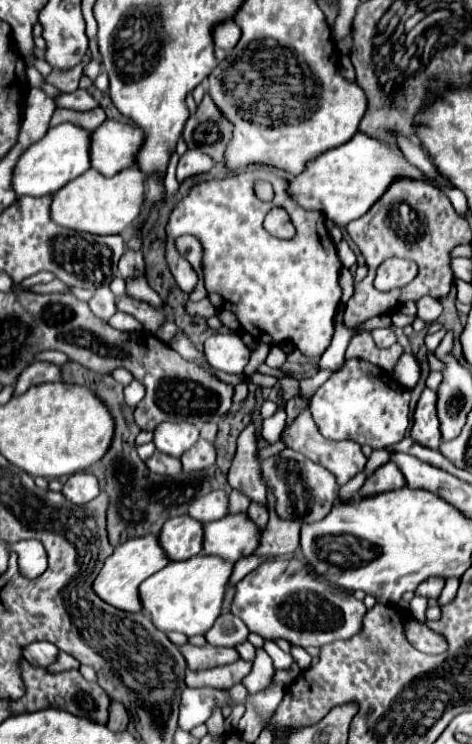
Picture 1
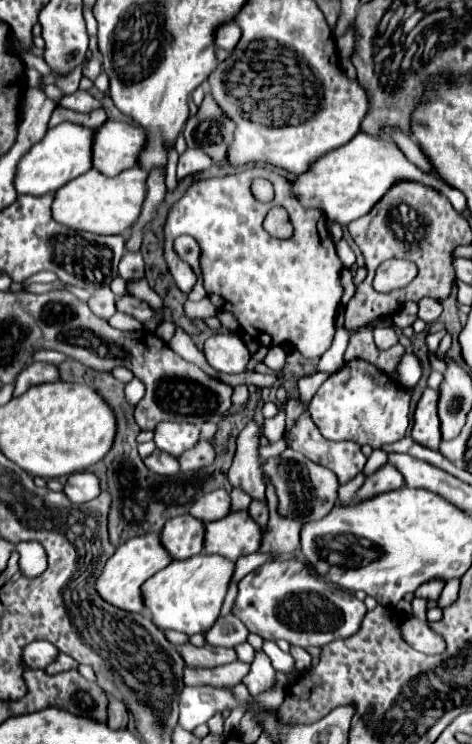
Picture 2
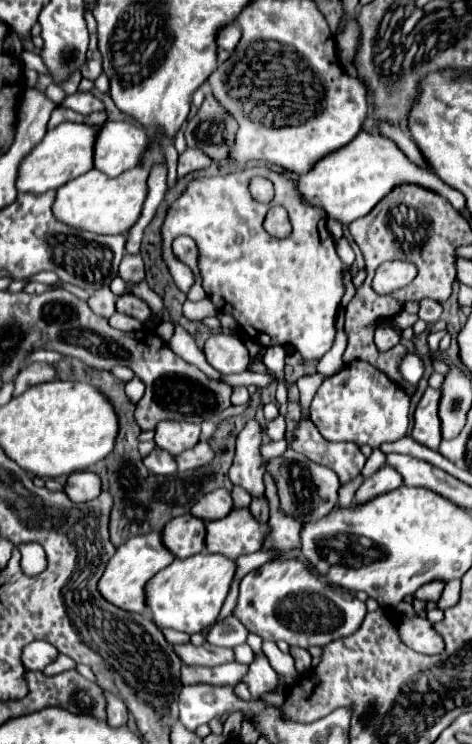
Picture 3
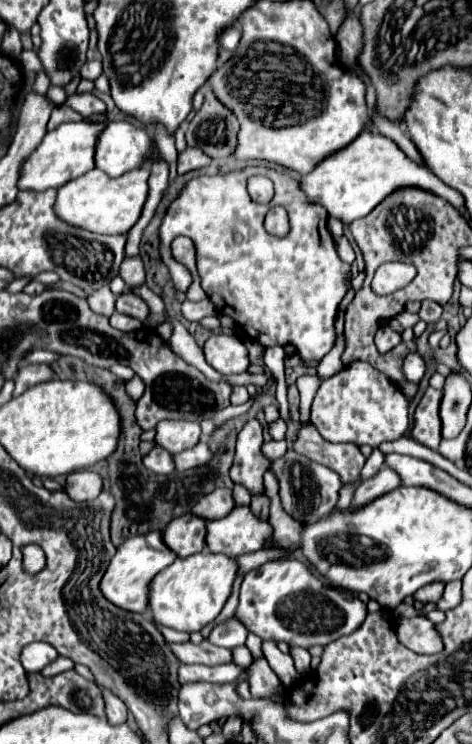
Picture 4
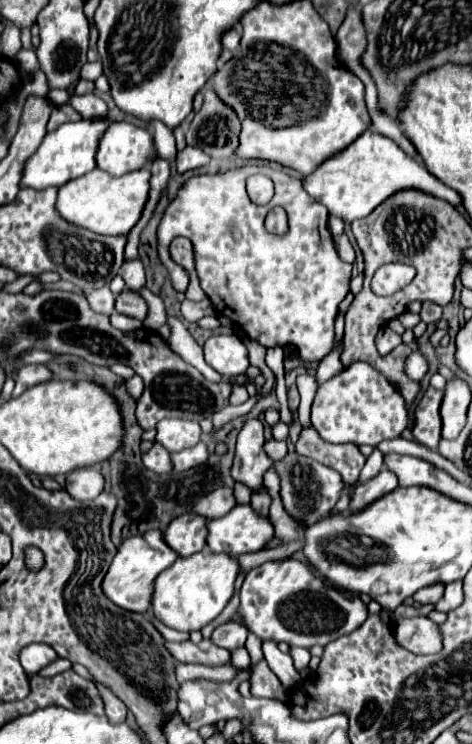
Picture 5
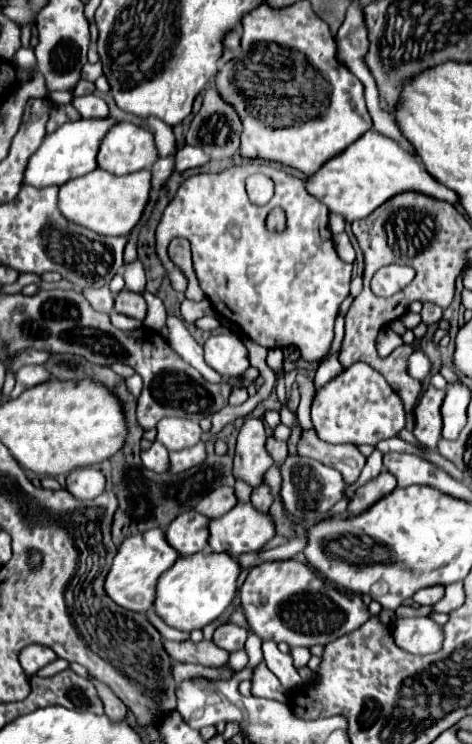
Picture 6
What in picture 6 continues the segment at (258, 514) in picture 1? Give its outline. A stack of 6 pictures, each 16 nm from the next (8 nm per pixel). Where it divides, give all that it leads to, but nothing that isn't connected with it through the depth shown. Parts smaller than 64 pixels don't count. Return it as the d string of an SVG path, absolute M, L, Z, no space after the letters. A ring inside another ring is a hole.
M262 480L262 484L258 484L254 490L252 490L252 504L262 510L262 512L268 512L270 504L274 502L274 496L270 492L270 486Z

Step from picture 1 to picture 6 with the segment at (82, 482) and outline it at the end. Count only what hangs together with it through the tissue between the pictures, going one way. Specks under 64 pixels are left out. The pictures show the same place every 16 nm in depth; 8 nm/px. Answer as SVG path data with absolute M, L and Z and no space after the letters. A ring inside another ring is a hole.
M78 468L66 478L68 492L78 500L94 500L106 488L106 478L96 468Z

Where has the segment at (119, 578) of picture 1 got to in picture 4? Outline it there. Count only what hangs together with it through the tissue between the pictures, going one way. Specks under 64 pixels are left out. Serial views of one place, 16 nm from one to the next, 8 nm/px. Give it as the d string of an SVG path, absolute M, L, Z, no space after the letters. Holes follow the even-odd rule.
M146 532L140 536L132 536L130 540L124 540L124 544L118 546L116 556L112 558L108 572L104 574L104 580L100 582L100 588L108 600L118 604L124 610L130 612L146 612L148 610L148 598L150 598L150 582L158 572L168 568L178 556L166 548L162 540L162 532Z

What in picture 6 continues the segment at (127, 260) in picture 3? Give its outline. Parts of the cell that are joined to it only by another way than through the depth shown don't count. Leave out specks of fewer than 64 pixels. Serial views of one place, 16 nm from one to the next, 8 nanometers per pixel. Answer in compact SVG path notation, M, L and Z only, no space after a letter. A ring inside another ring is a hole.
M138 260L126 266L126 270L124 270L124 280L126 280L126 288L128 288L128 290L132 290L132 292L136 292L136 294L144 292L146 278L144 278L144 268L142 268L142 264L140 264Z

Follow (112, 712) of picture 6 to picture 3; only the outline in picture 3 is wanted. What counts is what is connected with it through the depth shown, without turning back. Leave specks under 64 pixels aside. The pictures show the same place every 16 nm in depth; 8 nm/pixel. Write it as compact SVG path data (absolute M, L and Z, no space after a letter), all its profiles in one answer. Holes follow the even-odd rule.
M104 692L106 696L106 714L108 714L108 724L110 726L122 726L128 720L128 708L126 704L122 704L116 696L112 696L110 692Z

